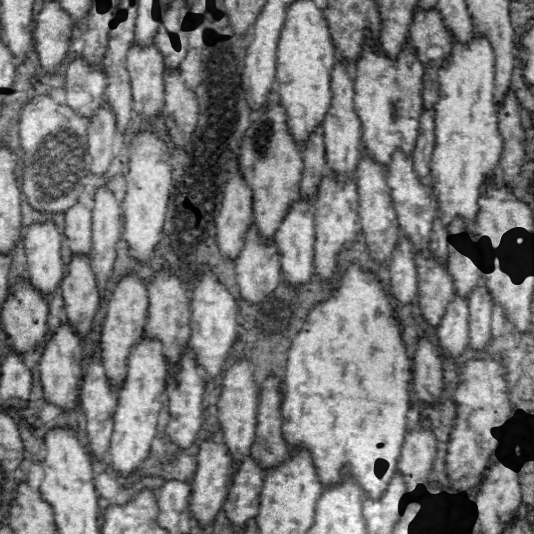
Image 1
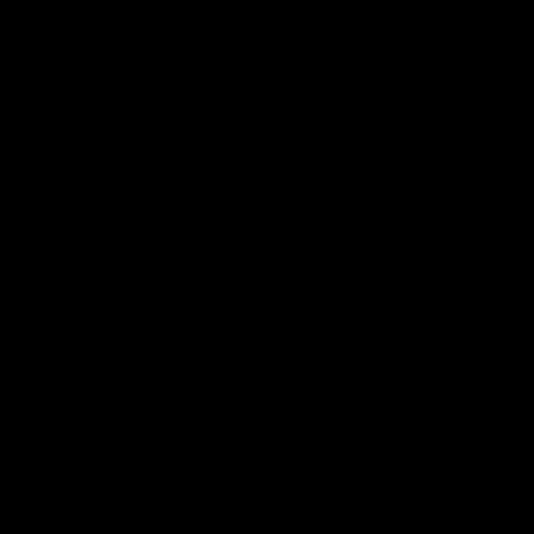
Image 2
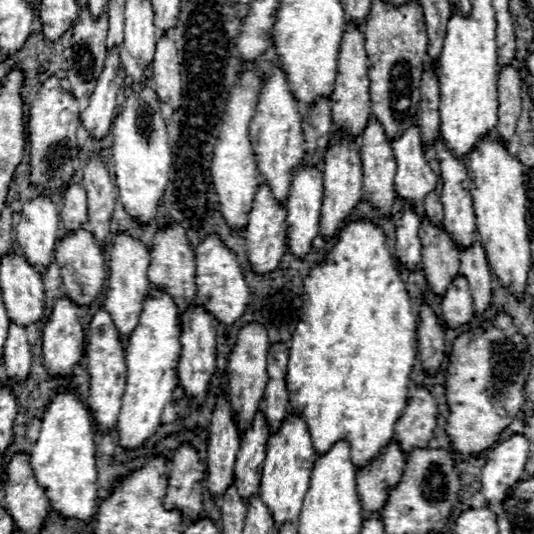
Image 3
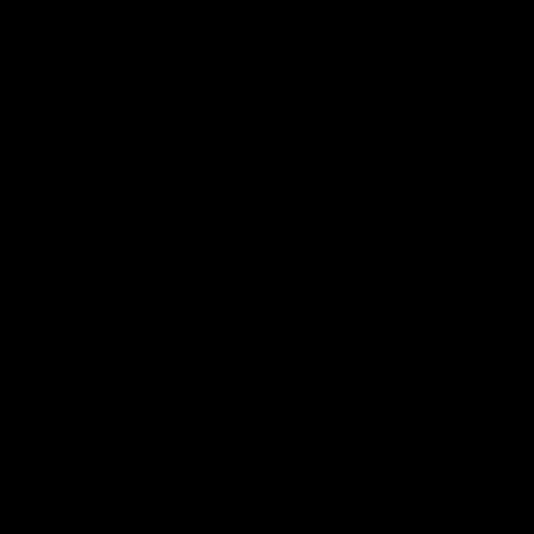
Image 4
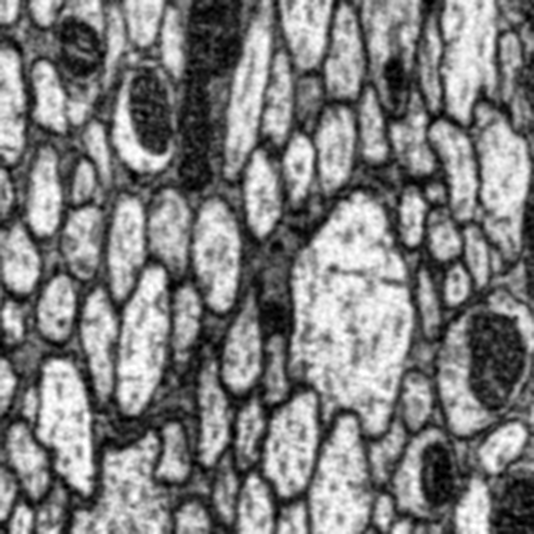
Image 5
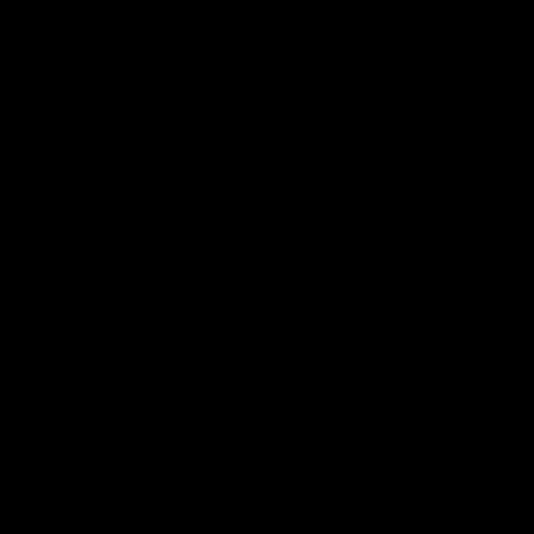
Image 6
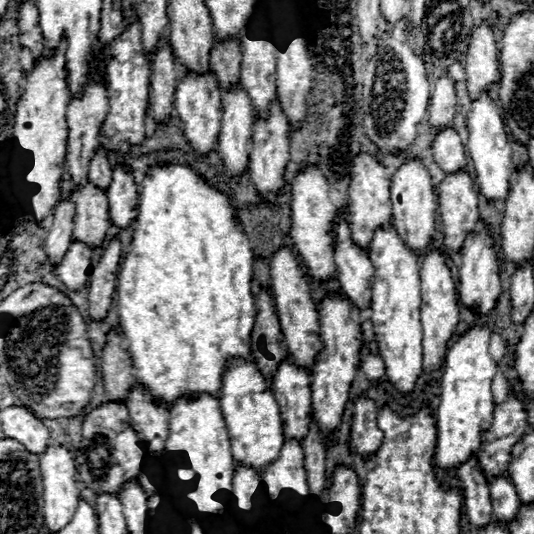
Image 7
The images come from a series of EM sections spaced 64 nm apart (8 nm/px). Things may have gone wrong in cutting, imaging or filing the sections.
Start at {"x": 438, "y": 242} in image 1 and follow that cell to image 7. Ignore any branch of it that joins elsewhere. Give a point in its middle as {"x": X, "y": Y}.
{"x": 99, "y": 172}

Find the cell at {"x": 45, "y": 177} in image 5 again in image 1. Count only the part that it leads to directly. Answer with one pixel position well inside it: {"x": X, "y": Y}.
{"x": 43, "y": 241}

